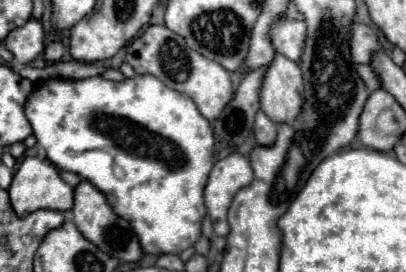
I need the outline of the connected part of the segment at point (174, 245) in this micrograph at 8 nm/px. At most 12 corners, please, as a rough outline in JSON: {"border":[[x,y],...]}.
{"border":[[56,76],[24,112],[48,160],[114,154],[146,254],[194,246],[214,136],[154,76]]}

